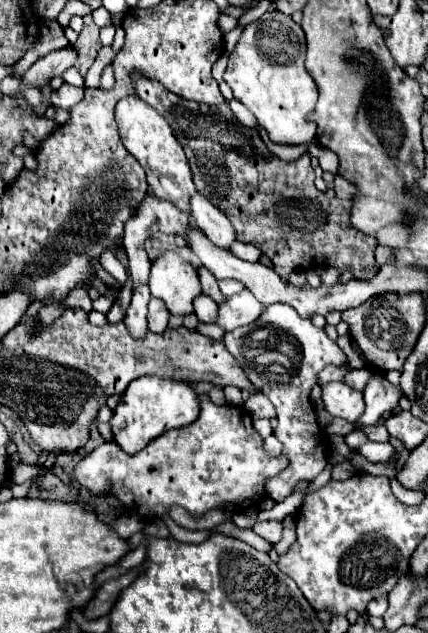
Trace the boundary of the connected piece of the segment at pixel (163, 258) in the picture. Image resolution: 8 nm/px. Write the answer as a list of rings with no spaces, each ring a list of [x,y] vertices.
[[[164,251],[152,261],[150,293],[166,303],[172,315],[192,313],[192,301],[202,293],[196,269],[178,253]]]

